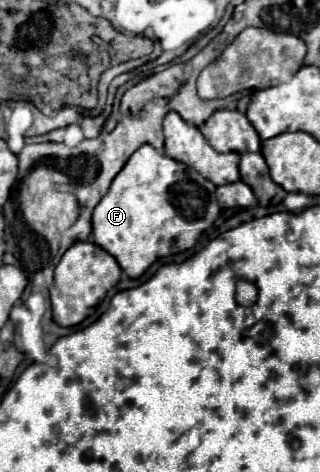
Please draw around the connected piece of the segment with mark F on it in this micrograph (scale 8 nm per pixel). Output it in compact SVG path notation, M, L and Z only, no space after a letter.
M142 145L114 177L110 191L93 210L92 237L96 245L114 255L128 277L138 279L156 259L194 247L202 231L218 215L220 207L210 183L204 183L188 165L158 153L150 145Z

